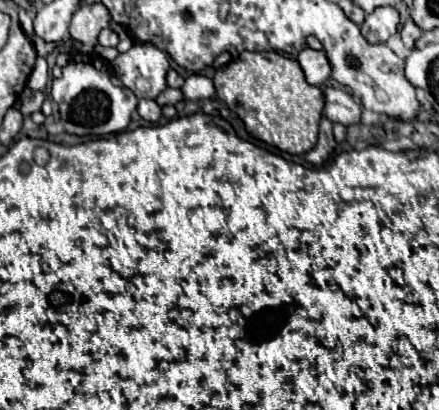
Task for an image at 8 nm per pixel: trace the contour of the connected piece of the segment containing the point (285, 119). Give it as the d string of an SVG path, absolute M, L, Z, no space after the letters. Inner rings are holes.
M252 52L252 54L244 54L244 58L238 58L222 68L216 70L214 74L214 88L218 98L240 116L240 120L244 122L246 130L250 136L254 136L256 140L262 140L282 152L288 154L304 154L310 148L314 148L316 138L318 138L318 122L322 118L322 88L318 86L310 86L304 80L302 68L294 58L282 56L278 52Z

